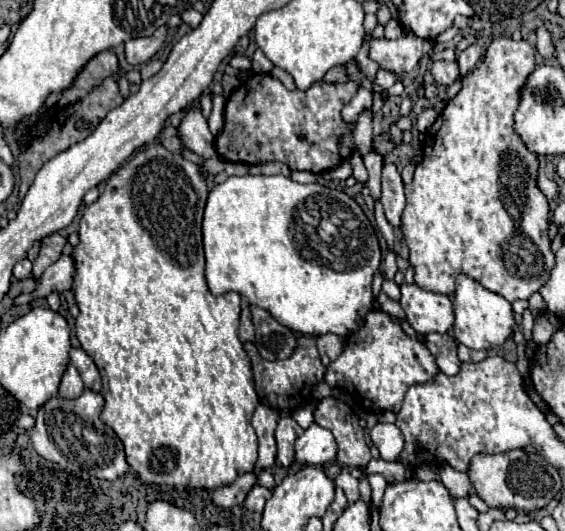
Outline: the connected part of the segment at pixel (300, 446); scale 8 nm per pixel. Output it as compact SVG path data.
M312 424L308 430L304 430L302 436L298 436L294 450L296 450L294 456L296 466L302 464L322 466L336 458L334 436L326 428L320 428L318 424Z

